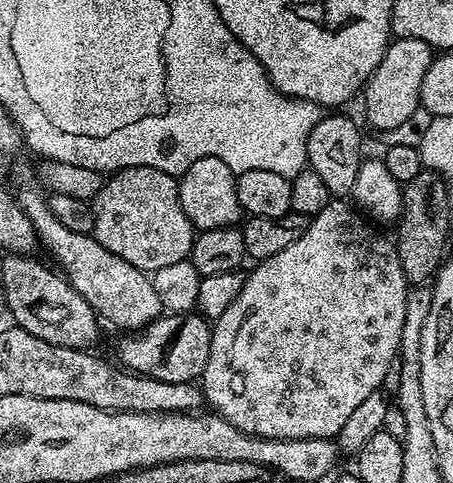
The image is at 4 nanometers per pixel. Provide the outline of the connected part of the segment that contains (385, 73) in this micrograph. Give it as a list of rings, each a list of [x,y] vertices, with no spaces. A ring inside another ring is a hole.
[[[392,38],[387,44],[385,53],[367,79],[367,86],[361,92],[363,115],[375,131],[395,131],[403,127],[415,111],[420,110],[419,94],[421,81],[425,78],[425,69],[429,69],[433,58],[433,49],[425,41]]]

